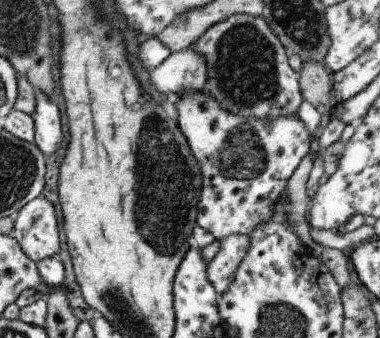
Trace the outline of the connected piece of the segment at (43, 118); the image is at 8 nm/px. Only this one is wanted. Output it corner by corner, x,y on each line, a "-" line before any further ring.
36,90
35,100
35,111
31,115
35,124
34,143
47,157
54,154
62,142
59,108
40,90

